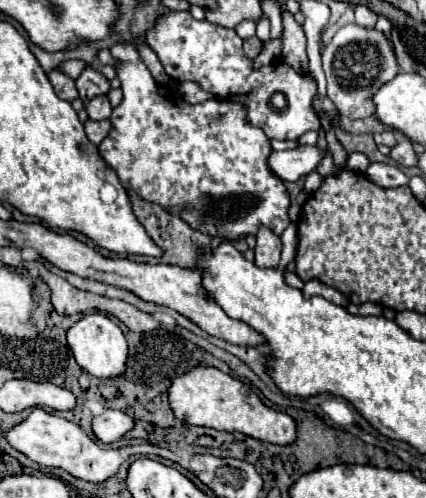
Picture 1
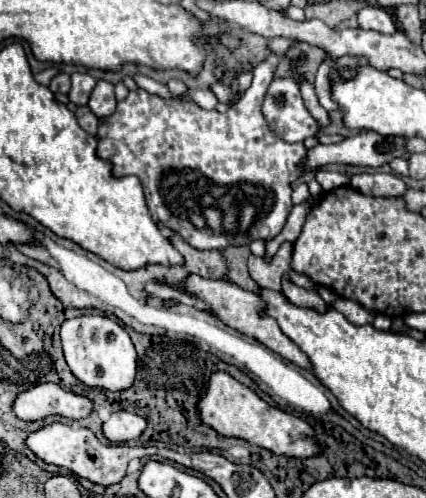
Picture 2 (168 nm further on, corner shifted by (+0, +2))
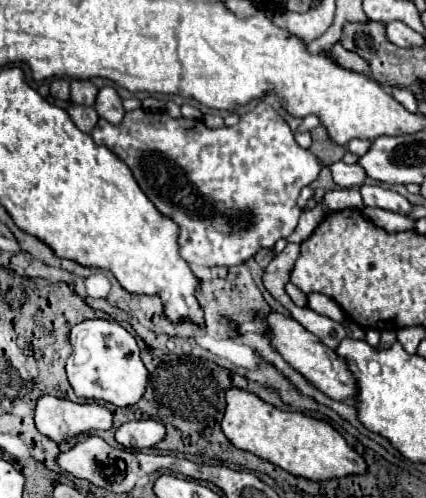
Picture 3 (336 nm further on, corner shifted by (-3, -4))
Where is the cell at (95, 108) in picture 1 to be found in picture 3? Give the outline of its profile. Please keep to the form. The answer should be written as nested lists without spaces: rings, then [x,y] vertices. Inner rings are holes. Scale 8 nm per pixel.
[[[105,86],[105,88],[99,90],[95,110],[97,110],[97,114],[101,118],[105,118],[111,124],[119,124],[123,120],[123,116],[125,116],[123,102],[121,102],[119,94],[111,86]]]

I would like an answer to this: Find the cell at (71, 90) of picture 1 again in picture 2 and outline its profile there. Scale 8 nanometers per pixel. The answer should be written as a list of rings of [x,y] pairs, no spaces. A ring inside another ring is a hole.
[[[64,72],[58,74],[58,76],[54,76],[52,82],[50,82],[50,90],[54,94],[68,94],[70,92],[70,76],[64,74]]]

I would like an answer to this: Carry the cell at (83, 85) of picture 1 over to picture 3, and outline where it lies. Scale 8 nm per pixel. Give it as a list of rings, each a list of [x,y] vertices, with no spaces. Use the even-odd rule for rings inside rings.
[[[73,80],[71,82],[71,100],[75,104],[93,106],[97,98],[97,88],[89,80]]]

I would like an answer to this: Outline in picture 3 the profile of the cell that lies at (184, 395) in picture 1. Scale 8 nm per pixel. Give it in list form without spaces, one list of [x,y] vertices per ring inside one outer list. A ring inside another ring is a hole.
[[[239,388],[227,390],[227,410],[221,428],[235,448],[269,460],[293,476],[321,482],[367,472],[365,460],[327,422],[315,420],[301,412],[283,412]]]

